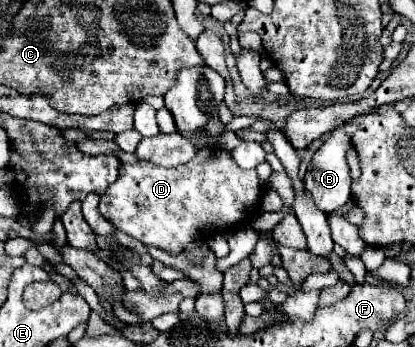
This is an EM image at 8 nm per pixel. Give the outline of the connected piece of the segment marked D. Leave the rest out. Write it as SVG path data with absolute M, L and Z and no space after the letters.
M218 146L202 148L190 162L176 168L162 168L152 162L140 160L138 164L122 164L116 182L110 184L108 192L100 196L100 214L116 228L132 238L140 240L146 246L168 250L170 254L180 254L190 242L198 240L200 234L210 230L230 230L250 222L258 214L254 210L260 202L262 188L258 184L256 170L240 168L224 150Z

